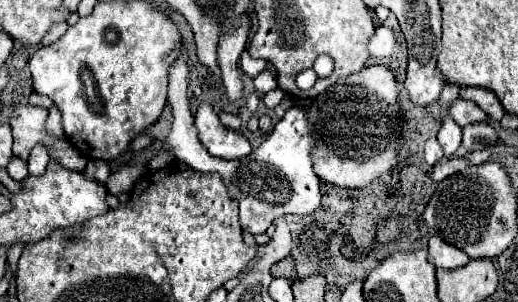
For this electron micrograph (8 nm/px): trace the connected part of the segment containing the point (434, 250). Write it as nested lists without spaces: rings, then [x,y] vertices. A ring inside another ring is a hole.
[[[432,235],[428,241],[428,261],[434,267],[458,269],[458,267],[464,267],[470,259],[466,257],[466,253],[462,249],[456,249],[456,247],[444,243],[438,235]]]

